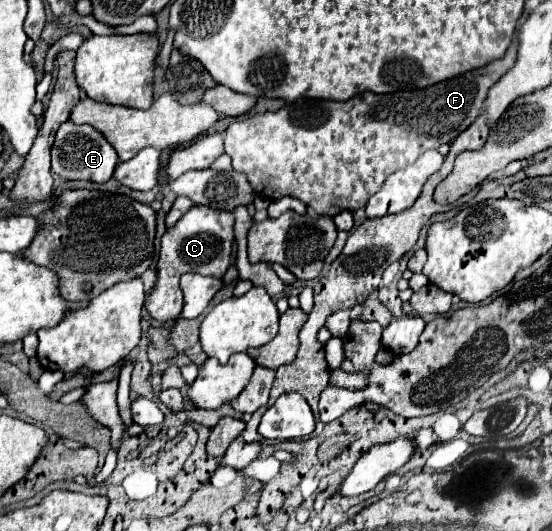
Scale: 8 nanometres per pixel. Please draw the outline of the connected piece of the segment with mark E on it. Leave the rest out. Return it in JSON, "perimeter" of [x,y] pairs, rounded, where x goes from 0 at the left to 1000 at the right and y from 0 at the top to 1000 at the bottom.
{"perimeter":[[[116,230],[105,249],[94,275],[94,324],[105,328],[116,339],[163,339],[163,343],[196,343],[207,328],[207,316],[214,309],[214,290],[203,279],[203,271],[174,249],[174,241],[159,234],[134,234]]]}

